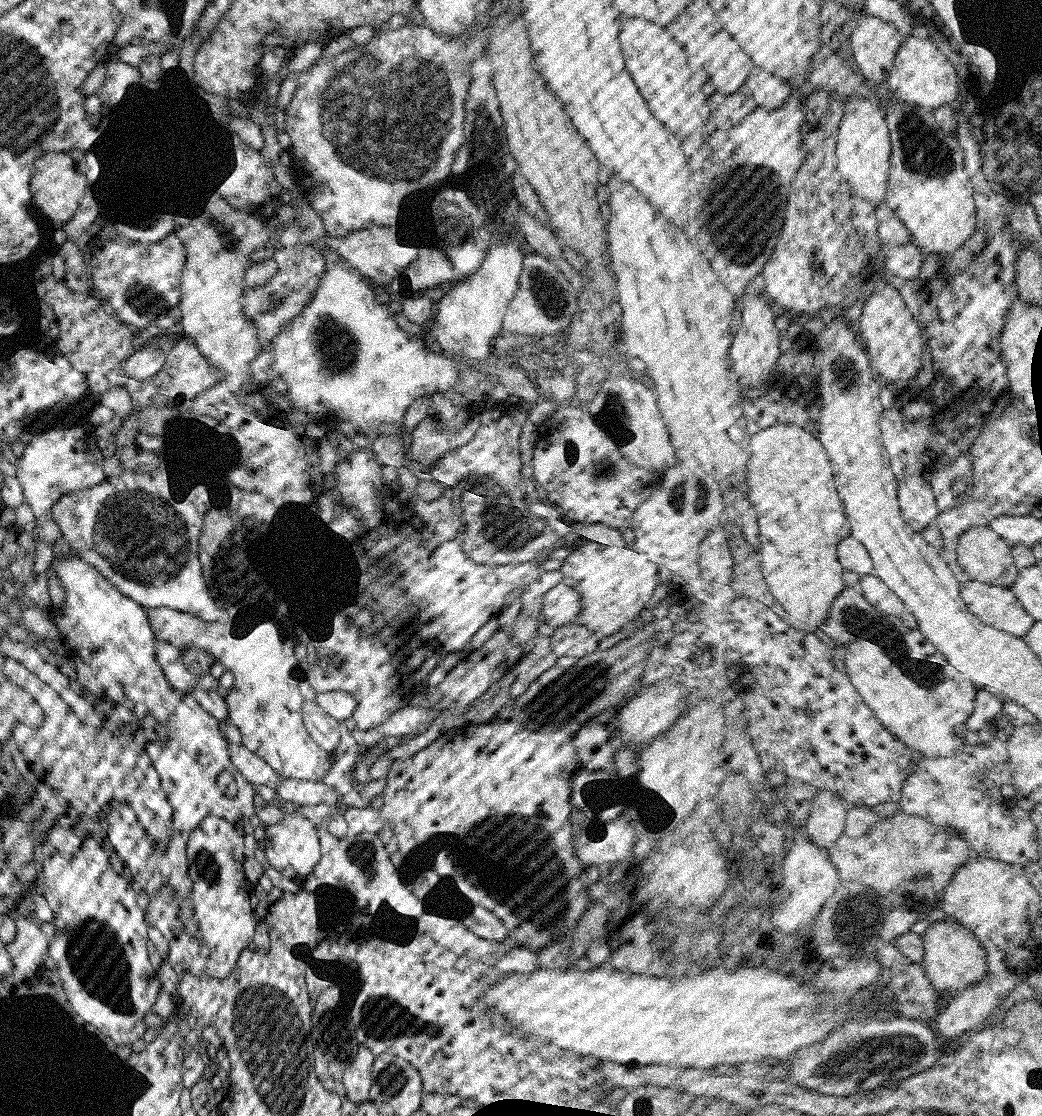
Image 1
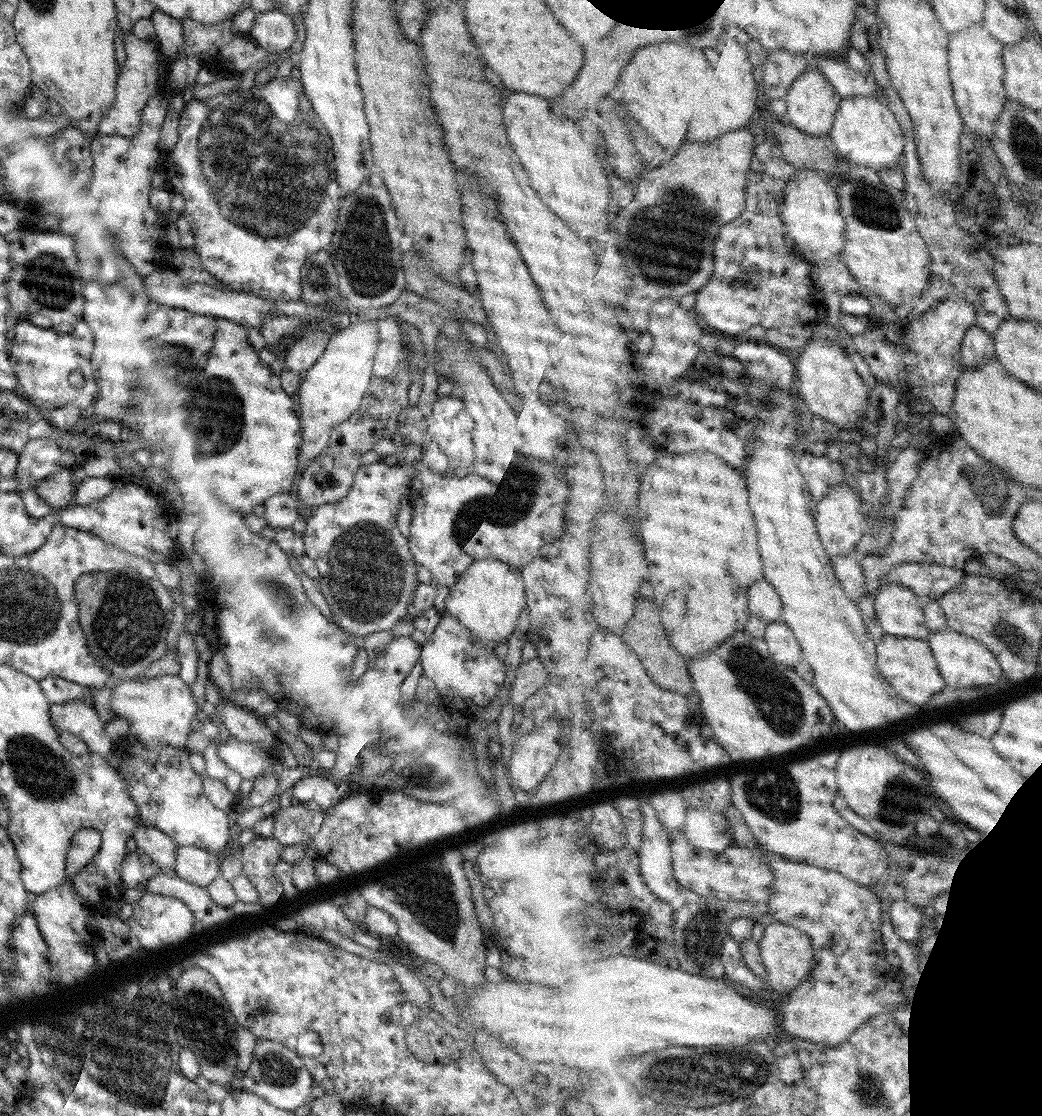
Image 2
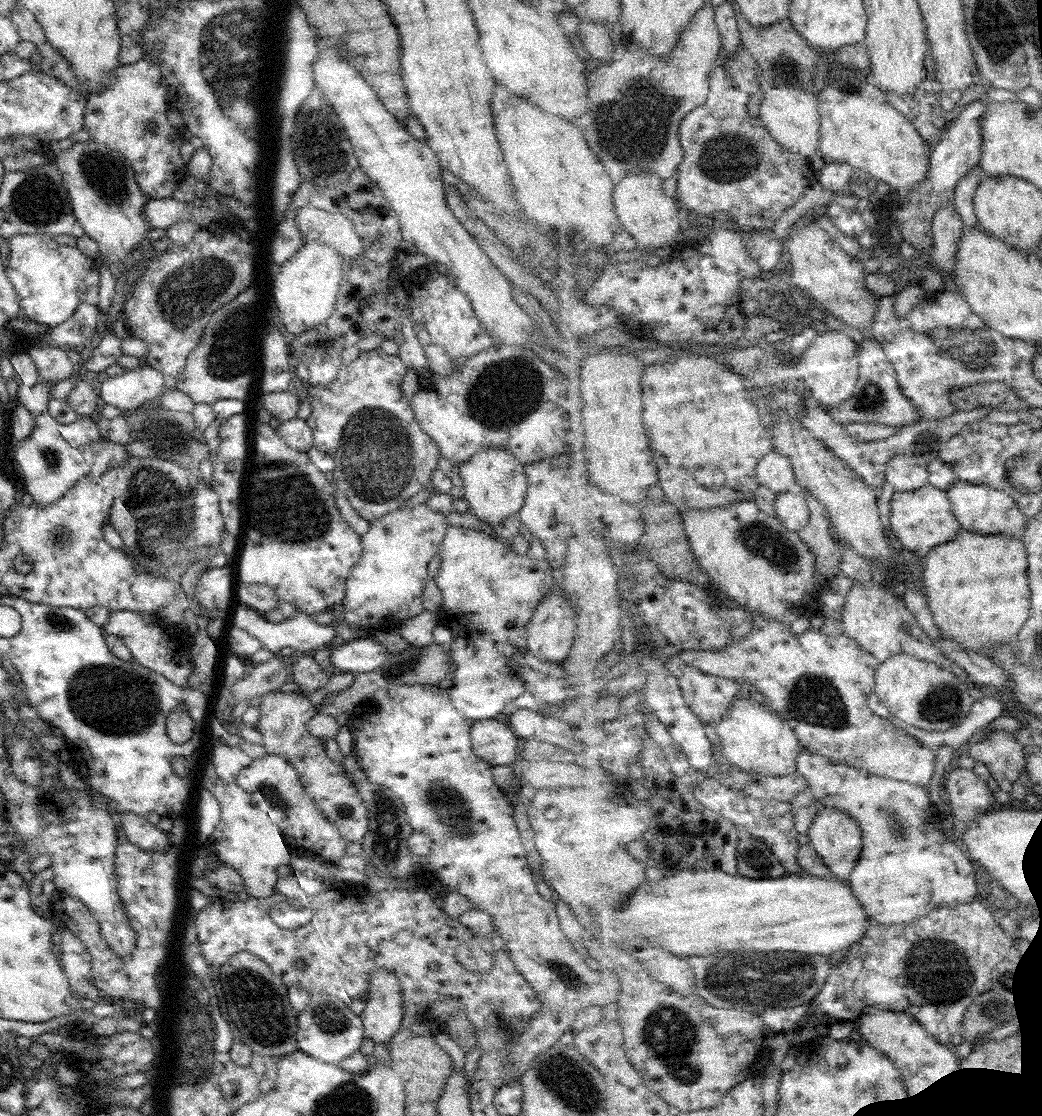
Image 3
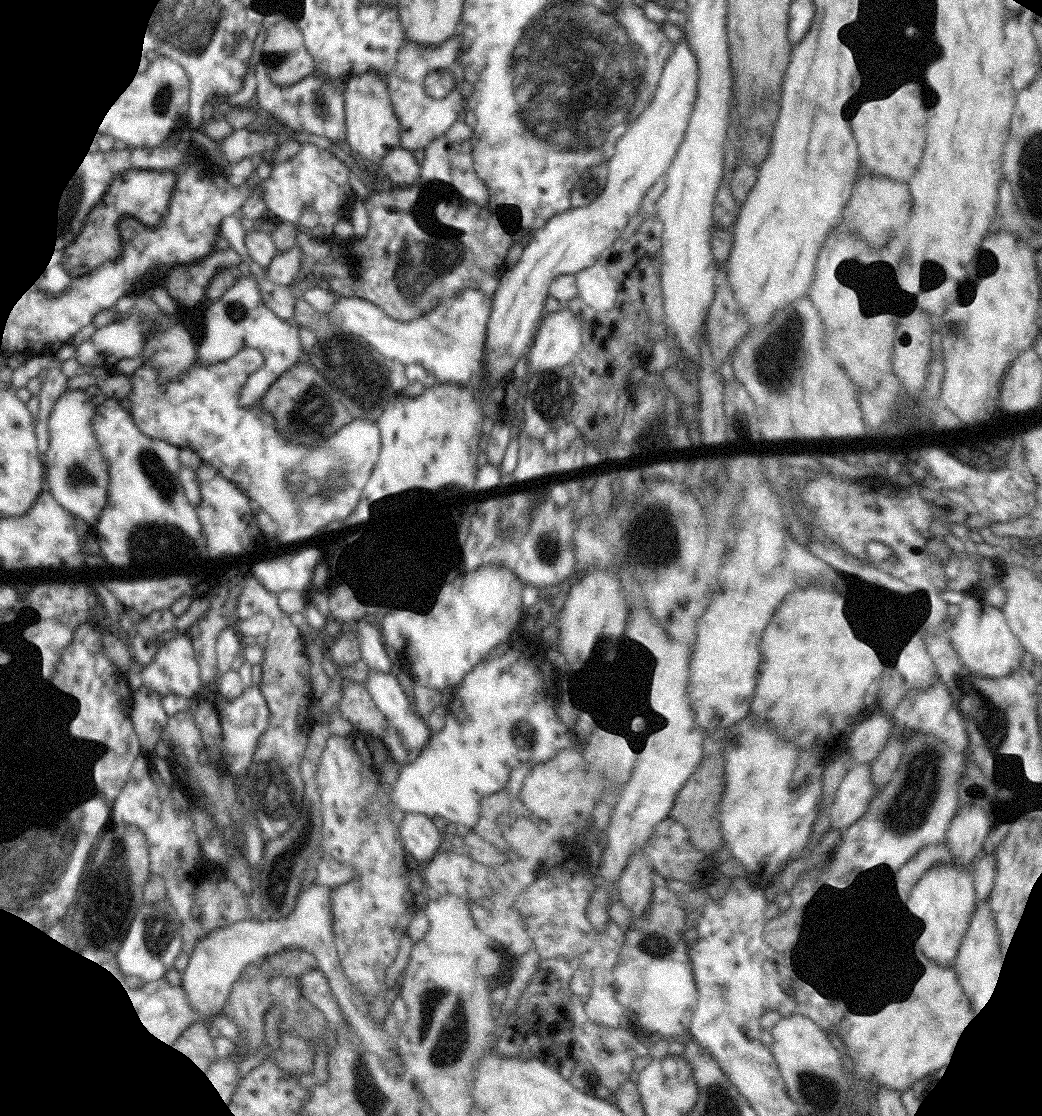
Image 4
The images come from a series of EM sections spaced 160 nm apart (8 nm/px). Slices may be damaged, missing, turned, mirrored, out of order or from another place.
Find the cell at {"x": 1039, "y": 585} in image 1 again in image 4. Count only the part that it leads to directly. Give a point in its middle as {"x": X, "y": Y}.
{"x": 979, "y": 962}

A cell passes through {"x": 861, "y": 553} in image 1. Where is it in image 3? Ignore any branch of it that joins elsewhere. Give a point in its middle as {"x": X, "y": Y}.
{"x": 777, "y": 472}

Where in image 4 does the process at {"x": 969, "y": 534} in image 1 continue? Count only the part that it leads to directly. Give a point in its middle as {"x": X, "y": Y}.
{"x": 969, "y": 833}

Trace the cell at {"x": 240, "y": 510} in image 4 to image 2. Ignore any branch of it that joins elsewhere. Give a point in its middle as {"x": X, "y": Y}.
{"x": 79, "y": 718}

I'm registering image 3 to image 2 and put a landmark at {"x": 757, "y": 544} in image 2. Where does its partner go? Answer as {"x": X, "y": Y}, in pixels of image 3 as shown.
{"x": 752, "y": 421}

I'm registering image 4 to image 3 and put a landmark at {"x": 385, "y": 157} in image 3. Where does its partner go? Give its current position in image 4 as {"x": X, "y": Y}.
{"x": 686, "y": 261}

